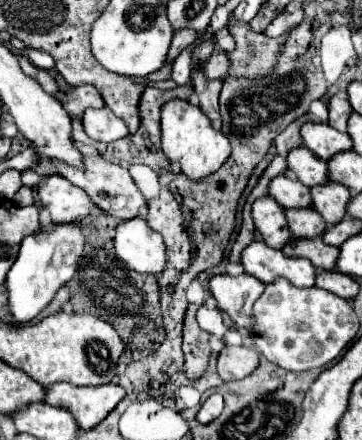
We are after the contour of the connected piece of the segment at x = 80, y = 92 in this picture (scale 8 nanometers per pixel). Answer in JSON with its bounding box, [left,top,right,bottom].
[56,84,104,120]

